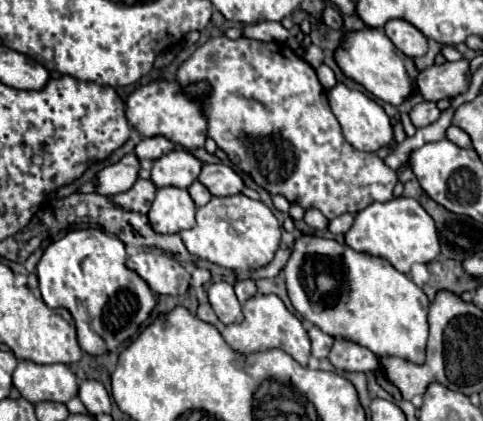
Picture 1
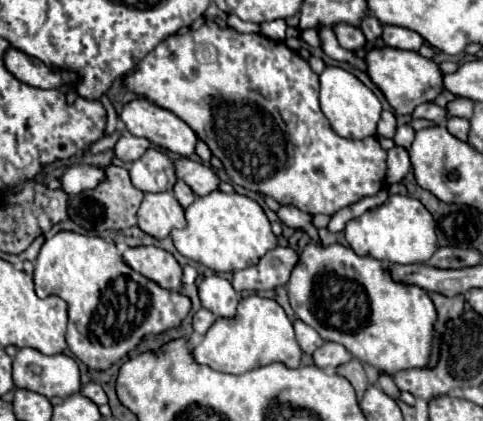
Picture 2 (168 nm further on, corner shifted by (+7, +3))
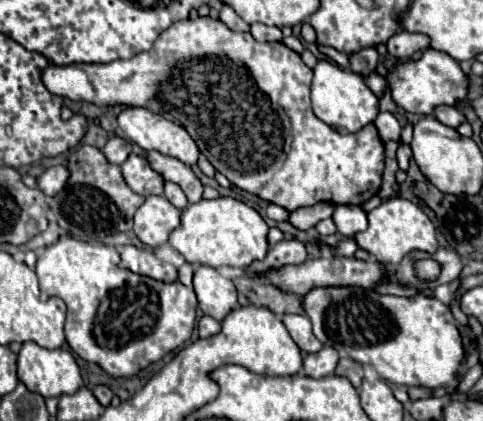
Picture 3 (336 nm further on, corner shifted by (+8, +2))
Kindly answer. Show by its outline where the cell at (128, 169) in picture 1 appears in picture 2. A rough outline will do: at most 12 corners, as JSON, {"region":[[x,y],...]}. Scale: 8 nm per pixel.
{"region":[[73,164],[61,184],[67,194],[81,192],[105,180],[103,166]]}

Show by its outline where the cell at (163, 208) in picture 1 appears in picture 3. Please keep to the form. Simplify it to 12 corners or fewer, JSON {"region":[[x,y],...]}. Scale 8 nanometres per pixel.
{"region":[[148,197],[134,215],[134,233],[148,247],[164,245],[180,209]]}

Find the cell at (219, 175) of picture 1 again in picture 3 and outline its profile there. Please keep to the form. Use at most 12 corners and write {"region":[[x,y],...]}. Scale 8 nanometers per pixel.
{"region":[[158,151],[144,157],[164,177],[182,187],[188,203],[202,199],[204,187],[188,165]]}

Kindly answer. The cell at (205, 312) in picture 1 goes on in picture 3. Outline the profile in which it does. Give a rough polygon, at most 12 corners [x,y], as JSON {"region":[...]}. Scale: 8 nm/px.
{"region":[[204,315],[198,321],[198,335],[220,333],[220,321]]}

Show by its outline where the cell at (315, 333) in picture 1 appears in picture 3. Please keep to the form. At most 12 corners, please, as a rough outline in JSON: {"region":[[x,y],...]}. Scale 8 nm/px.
{"region":[[284,315],[290,337],[306,353],[324,345],[314,337],[306,315]]}

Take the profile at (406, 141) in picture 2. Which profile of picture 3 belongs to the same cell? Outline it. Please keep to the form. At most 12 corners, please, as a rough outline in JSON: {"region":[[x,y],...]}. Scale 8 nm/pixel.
{"region":[[400,143],[396,161],[402,171],[408,169],[412,157],[410,147]]}

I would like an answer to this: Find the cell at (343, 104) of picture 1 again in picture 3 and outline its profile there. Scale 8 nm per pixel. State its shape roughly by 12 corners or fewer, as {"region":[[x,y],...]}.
{"region":[[318,61],[312,109],[338,133],[376,119],[360,75]]}

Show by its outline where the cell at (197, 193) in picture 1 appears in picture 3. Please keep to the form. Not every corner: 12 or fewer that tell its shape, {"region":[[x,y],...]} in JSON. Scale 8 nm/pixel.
{"region":[[170,181],[164,185],[164,197],[174,207],[188,205],[184,191]]}

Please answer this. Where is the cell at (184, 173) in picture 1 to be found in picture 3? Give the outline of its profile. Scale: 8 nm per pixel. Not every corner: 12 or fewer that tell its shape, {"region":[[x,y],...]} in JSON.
{"region":[[132,153],[122,165],[126,185],[144,197],[162,195],[164,179]]}

